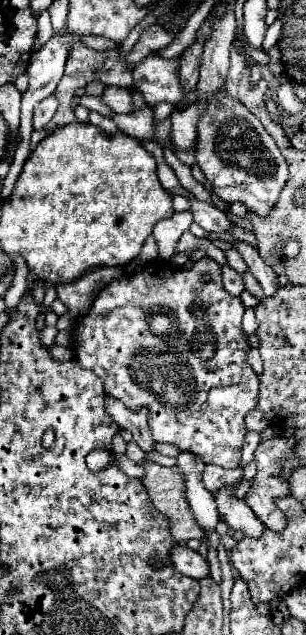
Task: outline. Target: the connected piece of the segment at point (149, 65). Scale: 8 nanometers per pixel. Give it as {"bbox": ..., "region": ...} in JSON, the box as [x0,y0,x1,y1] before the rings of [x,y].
{"bbox":[134,56,196,106],"region":[[[148,56],[134,66],[134,84],[142,92],[148,106],[160,102],[190,106],[196,102],[196,92],[186,94],[178,80],[180,58],[164,60],[160,56]]]}

